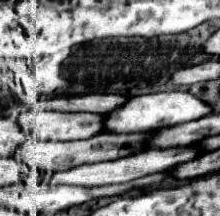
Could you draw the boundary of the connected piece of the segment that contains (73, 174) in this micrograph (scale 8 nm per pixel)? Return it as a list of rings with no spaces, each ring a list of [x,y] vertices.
[[[172,147],[172,149],[146,149],[146,151],[138,151],[132,153],[128,157],[120,157],[120,159],[112,159],[112,161],[102,161],[102,163],[88,163],[88,165],[78,165],[72,167],[68,171],[56,171],[50,177],[50,183],[54,185],[82,185],[82,187],[98,187],[98,185],[110,185],[110,183],[128,183],[134,181],[138,177],[146,177],[152,173],[164,173],[168,169],[172,169],[174,165],[186,163],[196,159],[200,153],[194,147]]]

